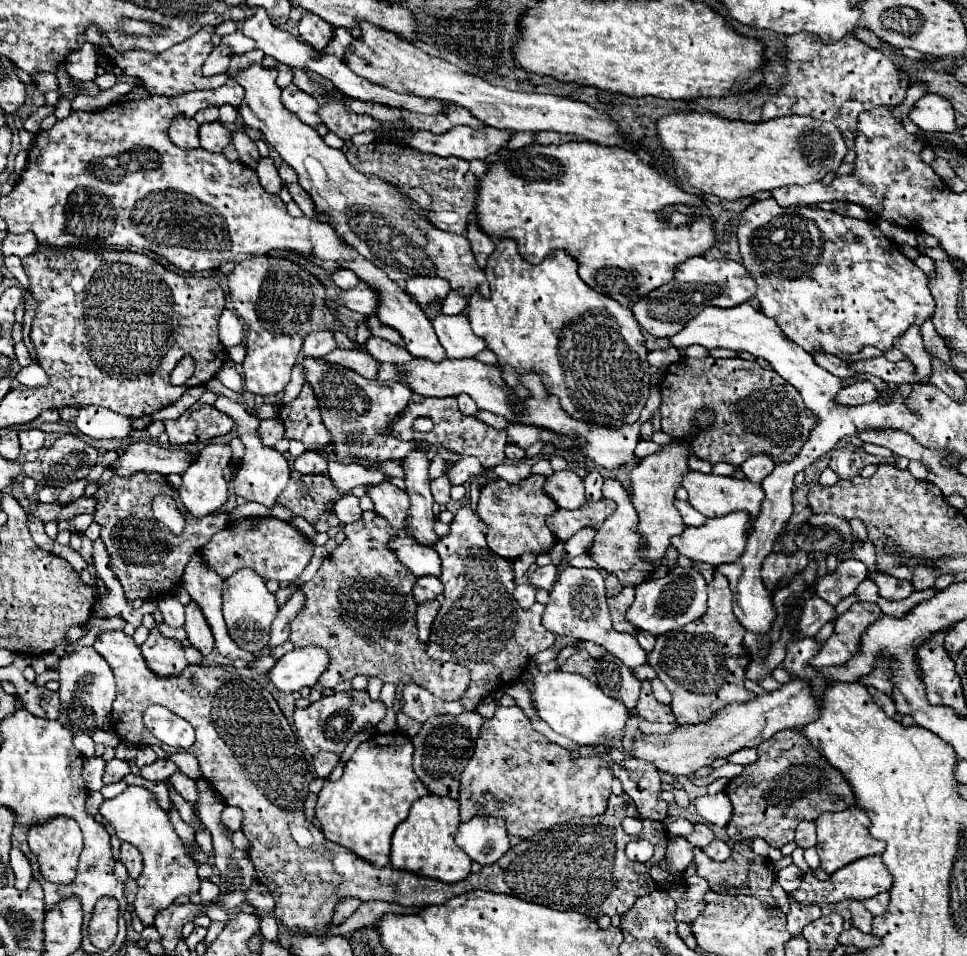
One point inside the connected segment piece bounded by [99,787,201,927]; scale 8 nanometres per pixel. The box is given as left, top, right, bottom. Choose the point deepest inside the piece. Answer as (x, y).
(169, 870)

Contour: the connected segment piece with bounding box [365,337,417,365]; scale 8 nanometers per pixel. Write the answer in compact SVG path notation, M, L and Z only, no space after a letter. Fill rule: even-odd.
M371 337L369 343L365 343L365 349L367 349L379 363L389 361L389 363L401 365L401 363L411 363L413 359L417 359L417 357L411 357L407 349L395 347L393 343L389 343L389 341L385 341L385 339L379 339L379 337Z

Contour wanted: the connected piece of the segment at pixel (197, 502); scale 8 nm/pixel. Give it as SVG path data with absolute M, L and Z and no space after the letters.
M209 443L199 451L197 461L183 473L183 483L179 487L179 497L185 509L193 517L205 517L213 511L219 511L227 501L227 481L223 479L223 469L231 461L231 447L229 443Z

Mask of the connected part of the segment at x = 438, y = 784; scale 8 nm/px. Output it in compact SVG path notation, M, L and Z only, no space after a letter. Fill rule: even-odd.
M467 711L461 715L443 715L437 719L427 719L421 731L411 739L415 753L413 753L413 769L423 785L433 795L447 795L457 799L459 795L459 775L473 753L475 739L483 725L483 717L477 711Z

